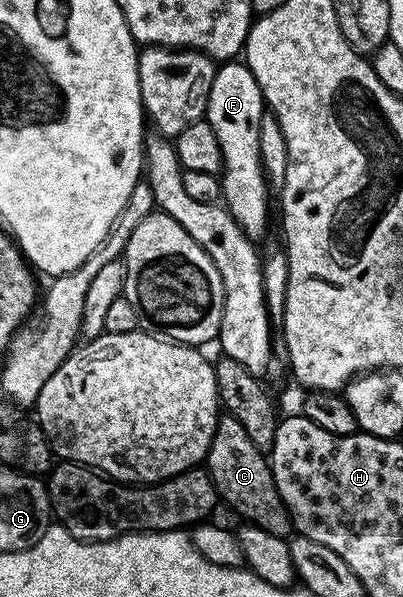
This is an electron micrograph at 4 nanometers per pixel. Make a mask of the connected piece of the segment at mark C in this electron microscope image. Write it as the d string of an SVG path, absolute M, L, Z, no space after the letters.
M222 413L218 417L213 443L207 455L207 469L220 501L224 505L226 502L235 513L242 514L248 525L258 526L283 539L288 539L294 533L289 509L275 488L268 457L262 450L255 448L255 444L251 444L251 436L247 436L243 424L239 424L235 416Z

